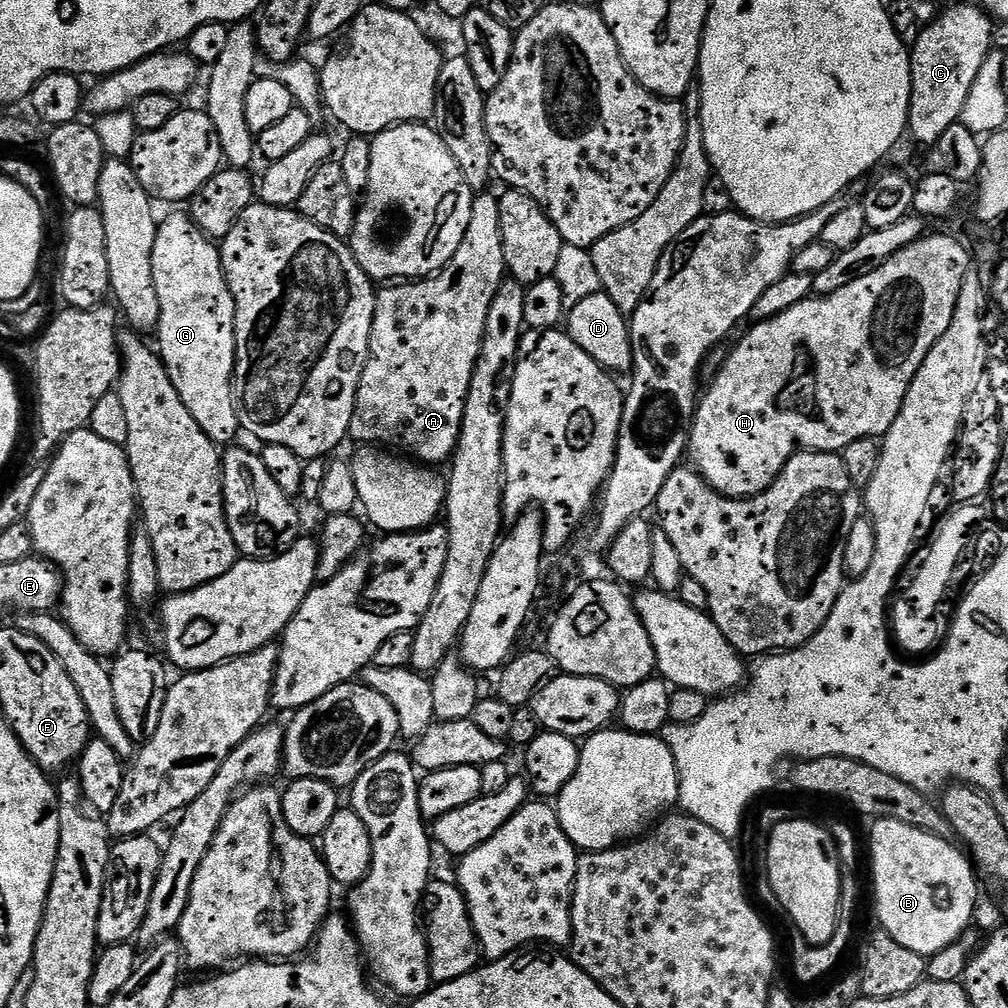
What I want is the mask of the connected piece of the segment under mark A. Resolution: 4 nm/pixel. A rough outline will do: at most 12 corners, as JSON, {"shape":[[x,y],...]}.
{"shape":[[500,201],[447,266],[377,291],[348,431],[425,466],[456,451],[506,278]]}

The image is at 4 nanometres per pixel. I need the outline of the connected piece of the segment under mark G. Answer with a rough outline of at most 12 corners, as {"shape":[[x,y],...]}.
{"shape":[[189,215],[159,221],[160,360],[217,446],[232,397],[236,303]]}

